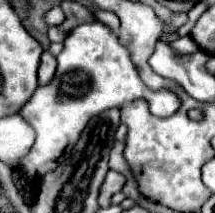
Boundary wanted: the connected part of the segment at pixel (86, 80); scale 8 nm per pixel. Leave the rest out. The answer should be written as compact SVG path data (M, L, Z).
M101 21L75 27L63 45L63 51L57 57L59 65L53 81L45 87L37 87L33 97L19 111L19 115L23 115L37 131L35 145L19 167L29 181L37 181L57 167L59 157L75 147L75 141L93 115L99 115L111 107L123 107L125 103L143 97L147 91L127 47Z

